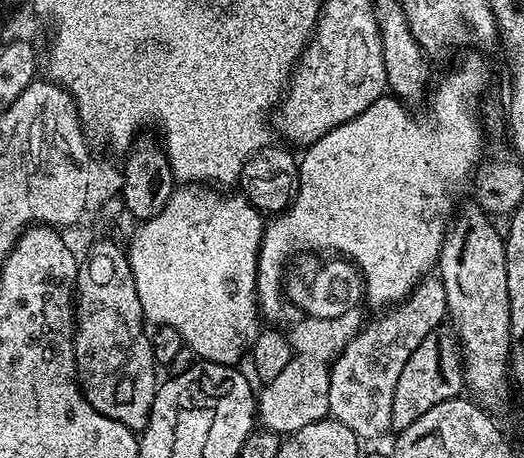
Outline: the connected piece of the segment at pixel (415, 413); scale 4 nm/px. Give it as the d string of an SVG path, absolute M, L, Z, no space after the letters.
M443 324L430 335L425 336L408 362L401 369L400 378L393 393L391 431L400 432L408 428L408 424L416 424L428 408L436 408L436 404L444 404L444 400L452 400L463 393L466 383L466 372L463 370L462 347L459 345L457 333L449 325Z

